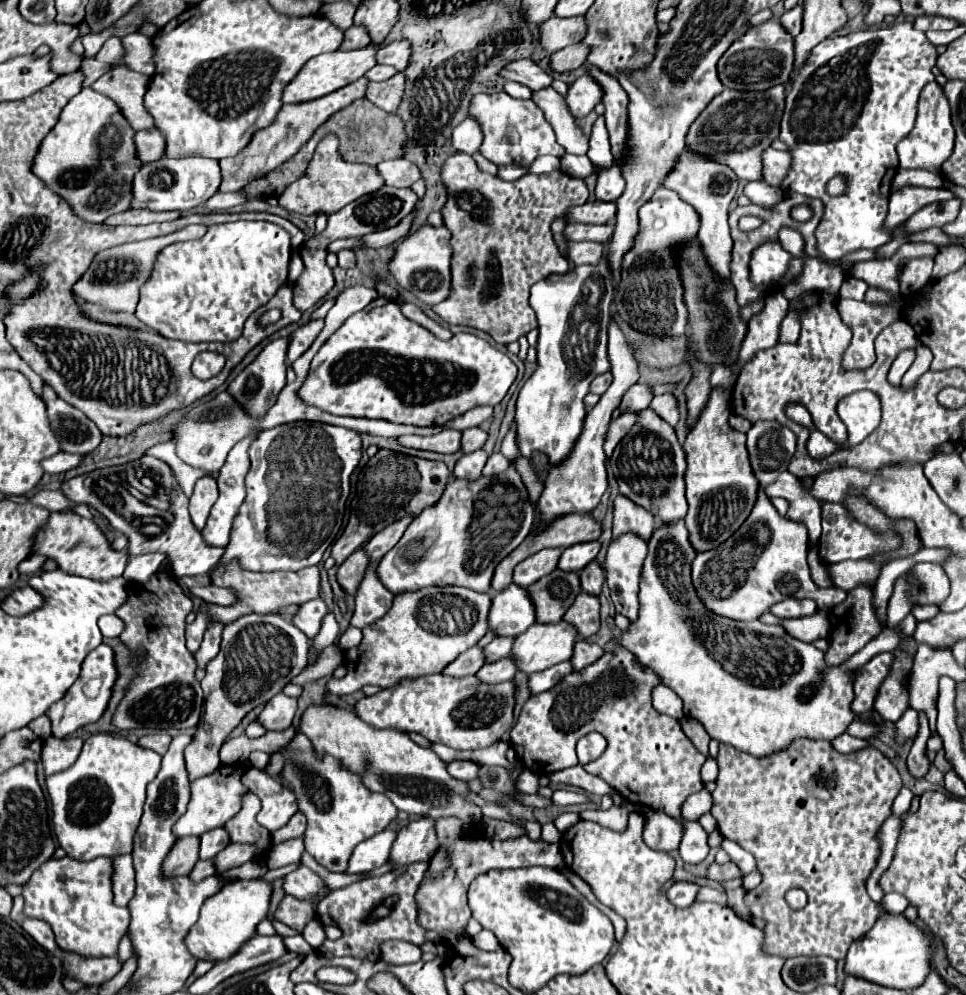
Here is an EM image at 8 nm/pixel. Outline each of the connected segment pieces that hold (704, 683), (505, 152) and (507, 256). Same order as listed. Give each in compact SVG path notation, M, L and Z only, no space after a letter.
M682 520L670 528L654 530L654 536L648 542L644 578L640 584L640 616L622 634L622 646L628 648L642 666L652 668L662 678L662 682L684 700L684 712L690 718L700 720L714 740L732 744L738 750L754 756L778 752L796 738L834 740L844 734L850 722L856 718L850 708L854 700L850 678L852 670L866 664L878 652L893 652L904 636L914 633L918 623L909 613L898 629L885 628L850 660L828 668L822 650L792 638L782 626L768 626L760 620L738 622L706 610L690 580L690 562L694 556L696 550L688 542L688 530Z
M506 92L478 94L472 100L470 116L474 116L484 130L484 142L480 146L480 152L496 166L516 164L530 168L530 164L542 154L554 154L554 156L564 154L562 146L556 142L554 130L546 122L542 110L532 100L516 100Z
M462 152L452 154L442 166L442 182L448 188L448 202L442 210L442 218L444 226L452 232L454 294L450 300L436 304L434 312L448 324L472 326L488 332L498 344L510 344L538 326L536 314L528 304L530 286L546 276L566 274L570 270L570 264L560 256L552 240L550 226L556 218L564 218L568 208L584 204L588 200L588 188L584 180L566 176L560 170L550 174L526 174L516 182L504 182L498 176L482 172L474 158Z

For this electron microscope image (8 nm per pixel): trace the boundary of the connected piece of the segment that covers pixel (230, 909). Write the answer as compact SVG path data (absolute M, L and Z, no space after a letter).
M238 880L226 884L206 904L194 928L186 936L186 946L198 960L226 960L234 956L254 934L256 926L268 918L272 898L272 884L266 880Z

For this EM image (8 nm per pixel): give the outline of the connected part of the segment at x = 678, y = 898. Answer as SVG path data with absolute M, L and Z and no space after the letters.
M676 882L668 888L668 898L674 906L678 908L688 908L694 904L696 900L696 894L698 894L700 886L698 884L692 884L692 882Z

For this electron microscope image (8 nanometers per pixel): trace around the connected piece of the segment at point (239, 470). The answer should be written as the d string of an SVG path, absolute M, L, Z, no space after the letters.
M256 434L238 442L236 448L230 450L228 460L224 462L224 466L220 470L220 476L218 476L220 498L212 506L208 522L202 530L202 536L210 546L222 546L224 548L226 540L230 538L232 520L234 520L242 500L246 498L244 478L246 478L246 470L250 468L248 446L254 438L256 438Z

